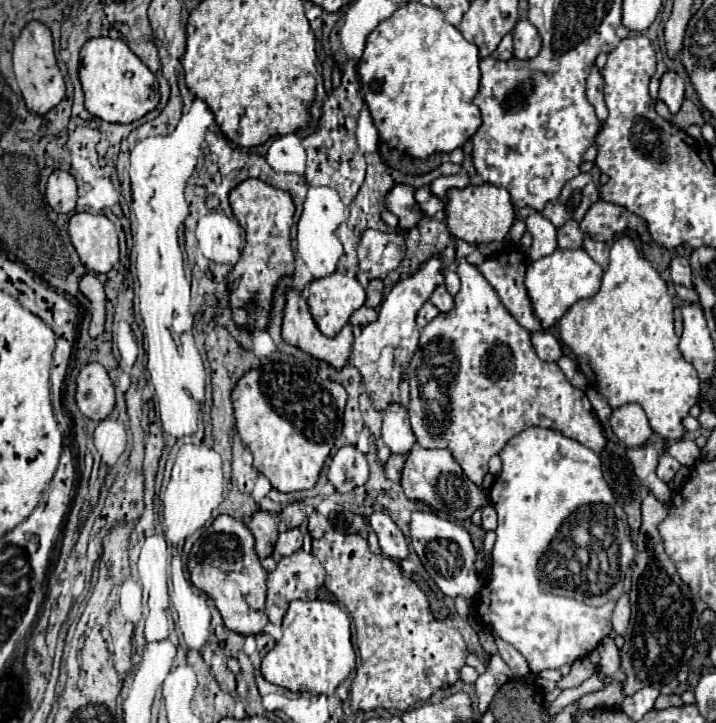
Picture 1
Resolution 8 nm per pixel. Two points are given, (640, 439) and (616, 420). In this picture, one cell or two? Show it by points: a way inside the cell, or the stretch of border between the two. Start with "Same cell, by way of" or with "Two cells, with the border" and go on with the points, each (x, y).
Same cell, by way of (637, 428)

